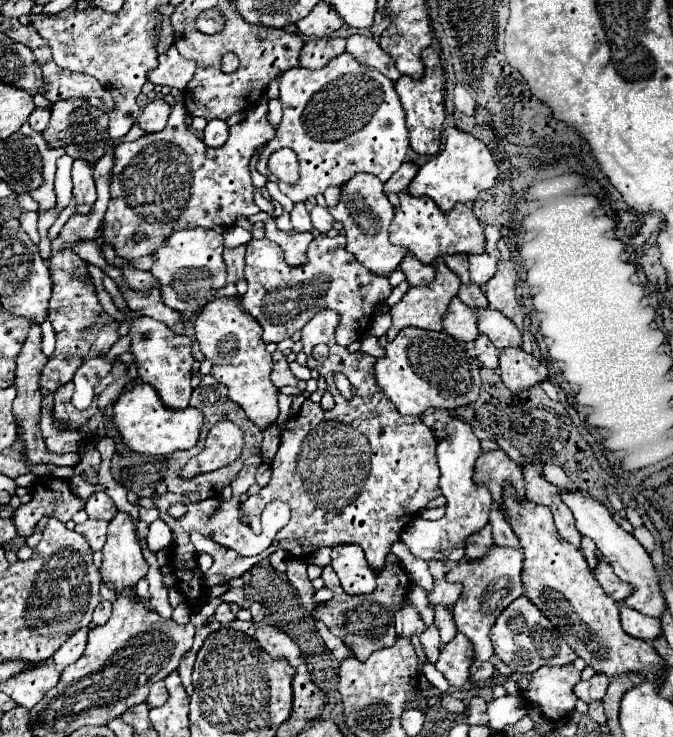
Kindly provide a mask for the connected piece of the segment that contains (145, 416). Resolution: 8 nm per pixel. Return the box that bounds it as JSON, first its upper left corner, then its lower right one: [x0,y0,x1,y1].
[114,384,204,454]

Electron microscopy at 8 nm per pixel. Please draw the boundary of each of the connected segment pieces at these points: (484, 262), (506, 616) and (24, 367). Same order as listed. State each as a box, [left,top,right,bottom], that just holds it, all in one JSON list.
[[470,226,500,284],[490,596,578,674],[14,322,80,466]]

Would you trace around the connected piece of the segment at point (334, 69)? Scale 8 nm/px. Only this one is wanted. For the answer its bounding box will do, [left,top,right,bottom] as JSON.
[256,52,408,202]

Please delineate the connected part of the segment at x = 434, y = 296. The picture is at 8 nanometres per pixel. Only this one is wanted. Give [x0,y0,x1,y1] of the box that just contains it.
[388,260,460,340]

